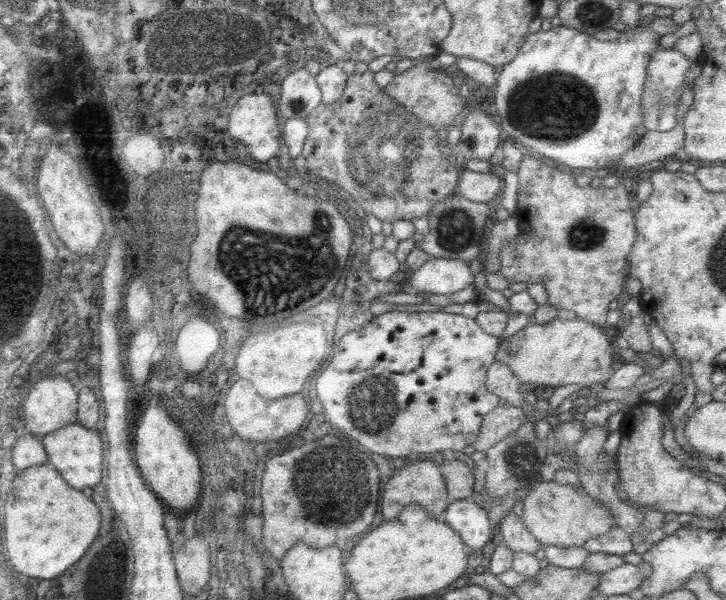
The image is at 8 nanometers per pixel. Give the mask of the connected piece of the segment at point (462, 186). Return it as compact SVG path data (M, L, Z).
M463 170L458 178L454 195L473 203L492 204L495 196L501 192L501 182L492 172L479 173Z

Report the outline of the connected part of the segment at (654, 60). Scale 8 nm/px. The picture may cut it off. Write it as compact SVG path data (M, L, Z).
M660 46L650 54L646 66L645 80L640 94L641 122L645 131L665 132L671 130L677 123L675 117L677 102L685 83L685 72L689 69L690 60L675 49L662 49Z

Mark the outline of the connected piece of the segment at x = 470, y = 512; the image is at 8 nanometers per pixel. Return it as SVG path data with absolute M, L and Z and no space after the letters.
M471 496L448 503L443 522L461 536L467 550L479 550L491 537L487 513Z

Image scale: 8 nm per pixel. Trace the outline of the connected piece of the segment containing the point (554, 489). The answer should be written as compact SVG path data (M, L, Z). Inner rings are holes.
M553 480L535 482L520 498L523 503L521 522L542 547L581 547L583 542L610 531L615 525L603 503L591 499L579 486L559 484Z

